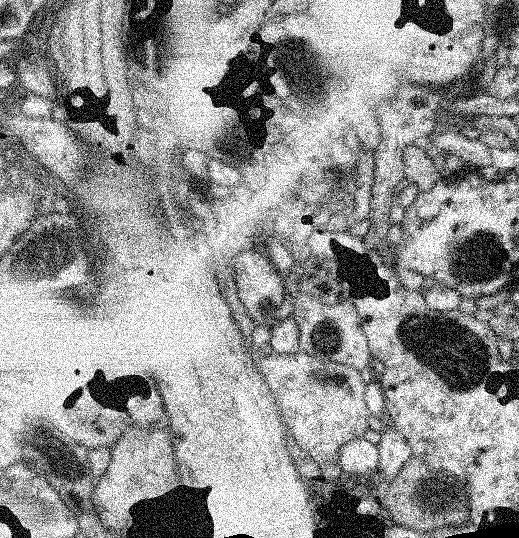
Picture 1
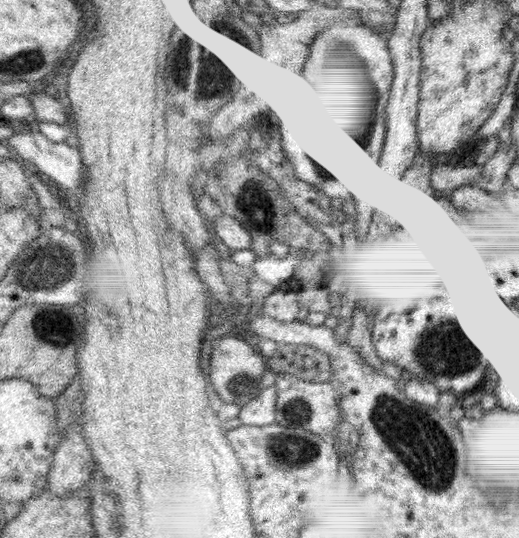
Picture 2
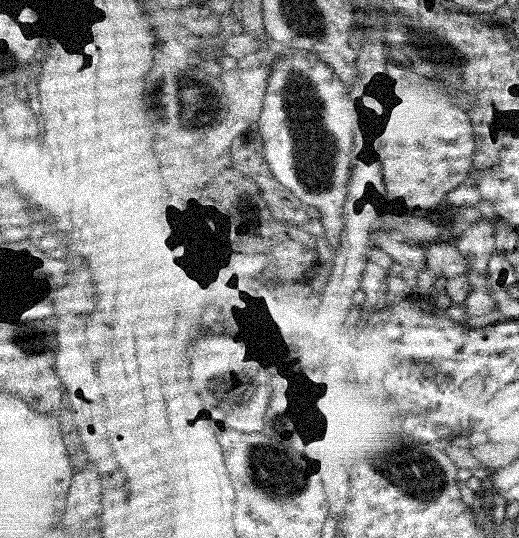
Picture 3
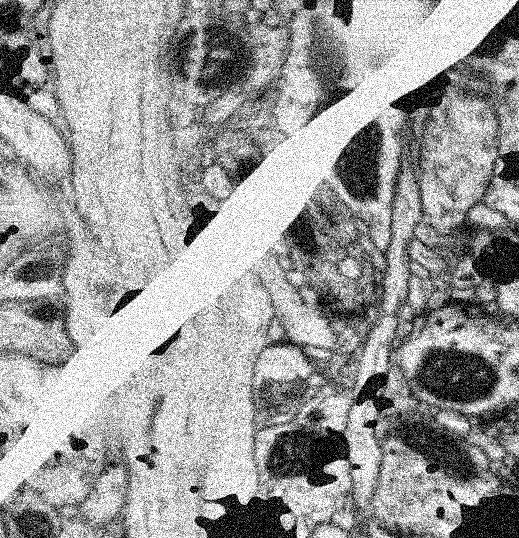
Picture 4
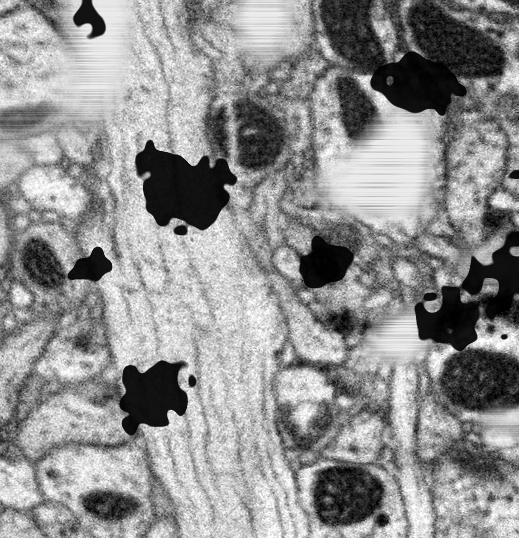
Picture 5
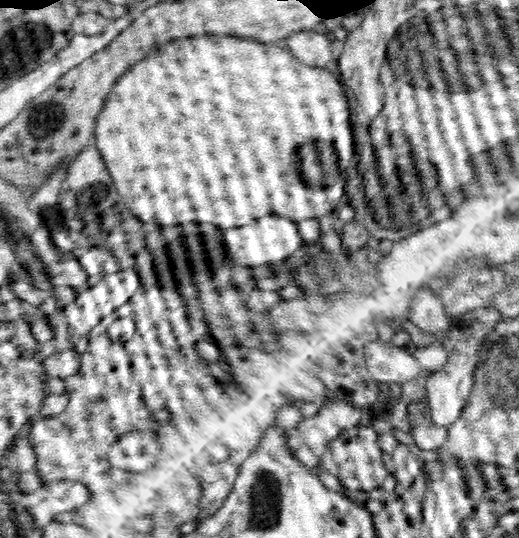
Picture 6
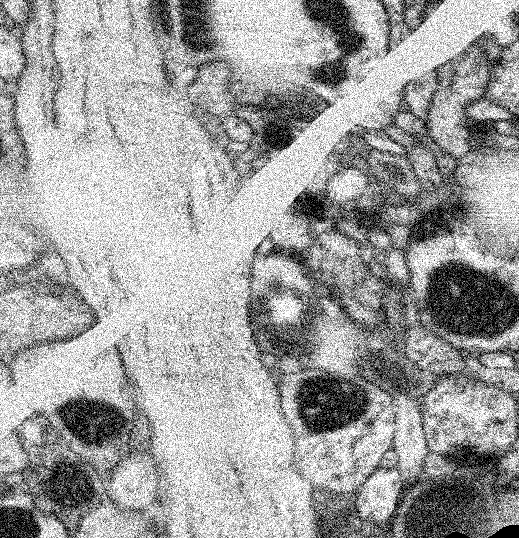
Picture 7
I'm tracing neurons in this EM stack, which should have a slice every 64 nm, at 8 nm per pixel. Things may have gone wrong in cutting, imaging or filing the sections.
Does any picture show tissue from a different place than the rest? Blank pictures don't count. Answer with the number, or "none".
6

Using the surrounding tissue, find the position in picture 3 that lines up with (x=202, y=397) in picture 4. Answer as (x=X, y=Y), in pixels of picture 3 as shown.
(x=145, y=394)

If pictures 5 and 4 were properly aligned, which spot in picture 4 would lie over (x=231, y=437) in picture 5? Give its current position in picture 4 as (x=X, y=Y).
(x=206, y=404)

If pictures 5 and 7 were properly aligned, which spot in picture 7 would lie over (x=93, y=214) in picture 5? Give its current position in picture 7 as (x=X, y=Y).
(x=38, y=83)

